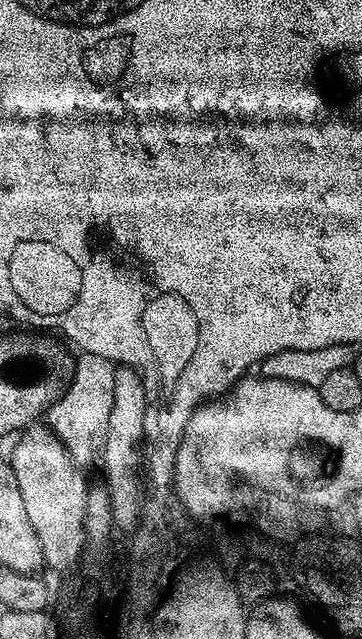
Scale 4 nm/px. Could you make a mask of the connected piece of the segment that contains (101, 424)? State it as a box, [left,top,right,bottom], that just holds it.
[46,351,117,466]

